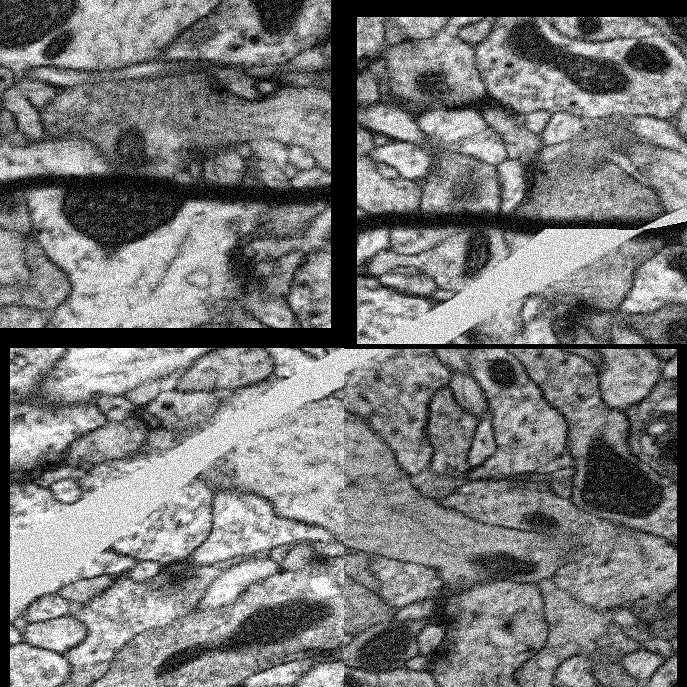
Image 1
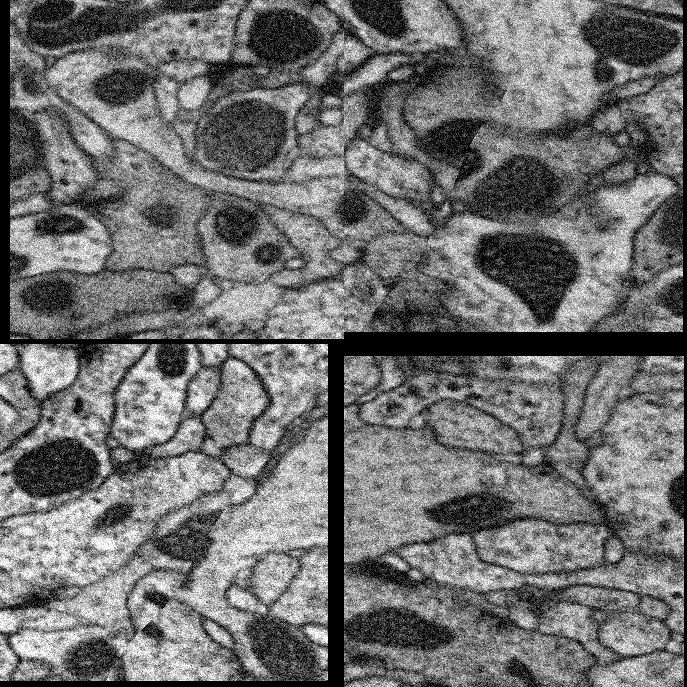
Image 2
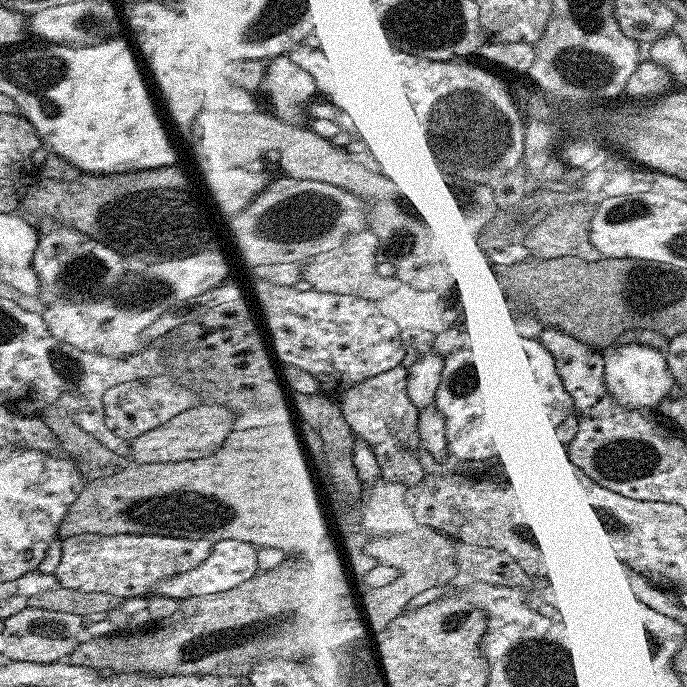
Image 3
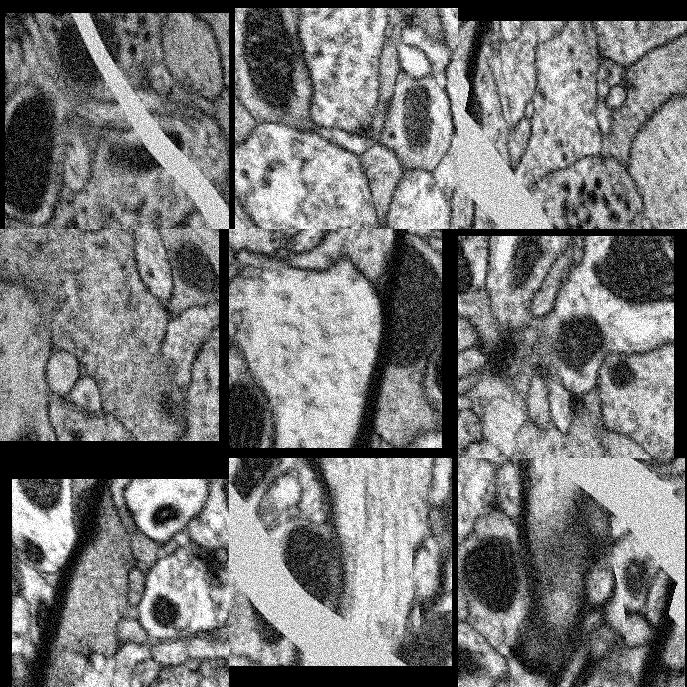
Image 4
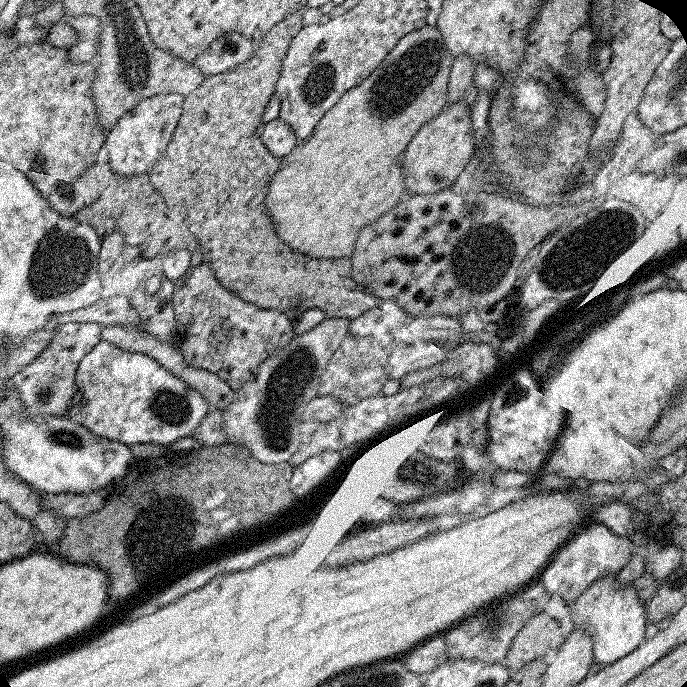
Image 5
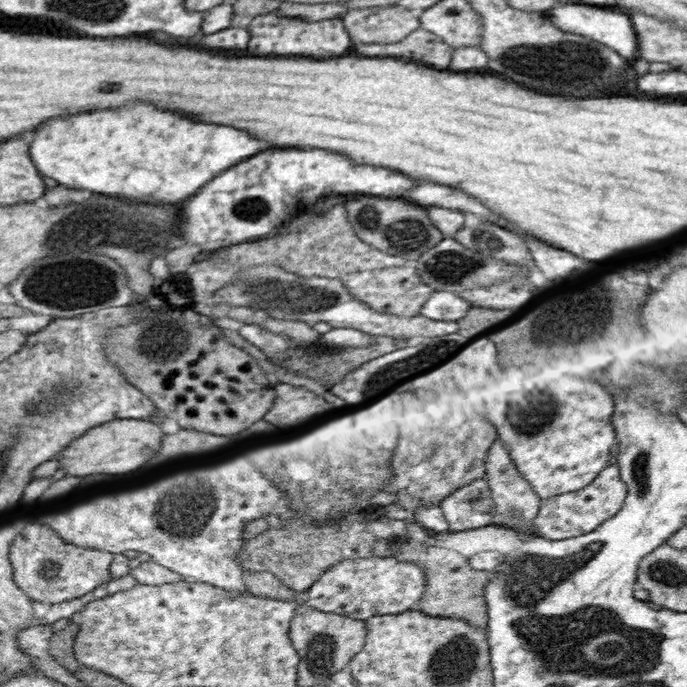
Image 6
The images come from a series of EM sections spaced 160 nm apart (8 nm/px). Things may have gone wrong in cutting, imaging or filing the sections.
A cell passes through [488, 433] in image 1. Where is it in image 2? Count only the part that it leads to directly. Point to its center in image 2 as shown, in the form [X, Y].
[190, 436]

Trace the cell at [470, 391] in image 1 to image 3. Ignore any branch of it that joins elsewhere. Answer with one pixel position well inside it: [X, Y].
[432, 425]

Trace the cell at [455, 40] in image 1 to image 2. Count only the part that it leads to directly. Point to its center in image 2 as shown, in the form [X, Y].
[284, 34]

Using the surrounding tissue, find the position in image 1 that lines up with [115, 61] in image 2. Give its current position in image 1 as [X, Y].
[593, 111]

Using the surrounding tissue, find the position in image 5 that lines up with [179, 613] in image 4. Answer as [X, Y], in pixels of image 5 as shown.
[177, 403]

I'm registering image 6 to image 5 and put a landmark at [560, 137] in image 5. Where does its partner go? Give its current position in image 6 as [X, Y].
[30, 382]

